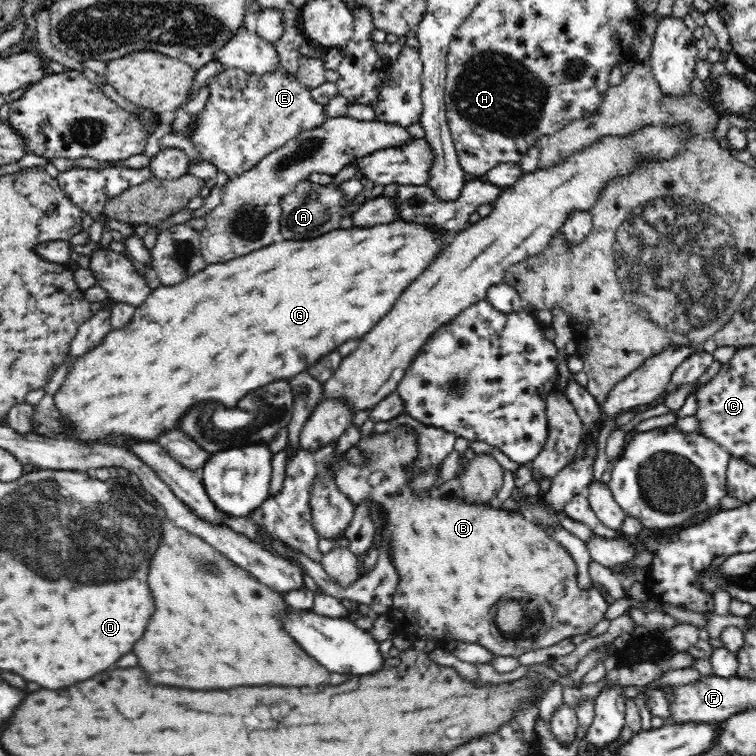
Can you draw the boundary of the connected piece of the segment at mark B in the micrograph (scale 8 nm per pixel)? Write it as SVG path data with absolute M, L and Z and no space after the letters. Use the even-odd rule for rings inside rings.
M405 425L397 426L387 433L374 433L361 439L360 450L367 454L369 463L363 467L350 464L344 456L337 462L336 484L352 501L360 504L369 498L373 504L378 504L386 514L386 538L393 549L393 564L400 575L400 584L387 618L400 632L414 633L419 636L429 636L433 640L456 640L463 644L478 644L483 646L493 656L510 656L520 658L524 648L512 648L510 644L498 644L494 638L497 634L496 602L508 596L512 590L534 592L548 600L552 606L554 624L548 626L544 640L538 644L554 644L568 636L586 634L594 629L606 614L608 602L592 582L588 588L580 588L577 576L578 569L572 555L546 530L538 527L531 519L527 519L518 511L502 509L496 503L477 505L466 503L458 498L456 493L442 494L439 498L430 497L428 491L424 498L412 495L408 482L412 479L408 464L416 458L416 432ZM374 472L383 472L376 485L370 485L368 478Z

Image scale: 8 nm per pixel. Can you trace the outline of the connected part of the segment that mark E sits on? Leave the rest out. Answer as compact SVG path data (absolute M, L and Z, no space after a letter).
M232 66L208 78L204 86L208 87L210 94L200 115L195 116L182 108L167 118L171 120L171 131L187 137L198 149L202 159L210 162L220 173L226 173L229 181L252 170L262 158L280 150L285 142L296 138L301 132L318 128L330 118L326 112L326 104L315 101L310 95L310 89L302 86L297 81L297 76L286 69L280 68L273 73L257 75Z

